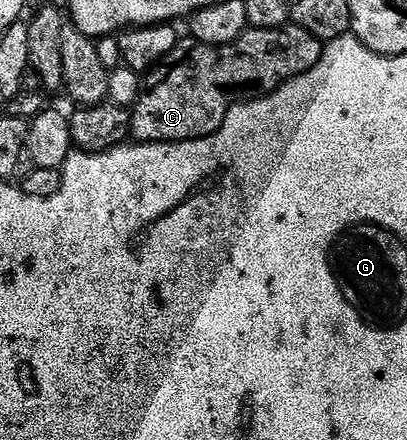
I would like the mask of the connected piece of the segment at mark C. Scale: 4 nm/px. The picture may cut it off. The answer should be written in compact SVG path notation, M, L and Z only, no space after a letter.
M295 25L278 29L254 27L244 31L238 41L221 47L195 41L189 44L189 47L177 45L172 50L171 62L161 66L149 83L147 80L146 90L131 106L130 135L136 143L181 143L204 139L224 124L228 110L238 97L272 94L283 83L314 69L325 49L325 44L314 37L314 33L306 33L306 29Z

